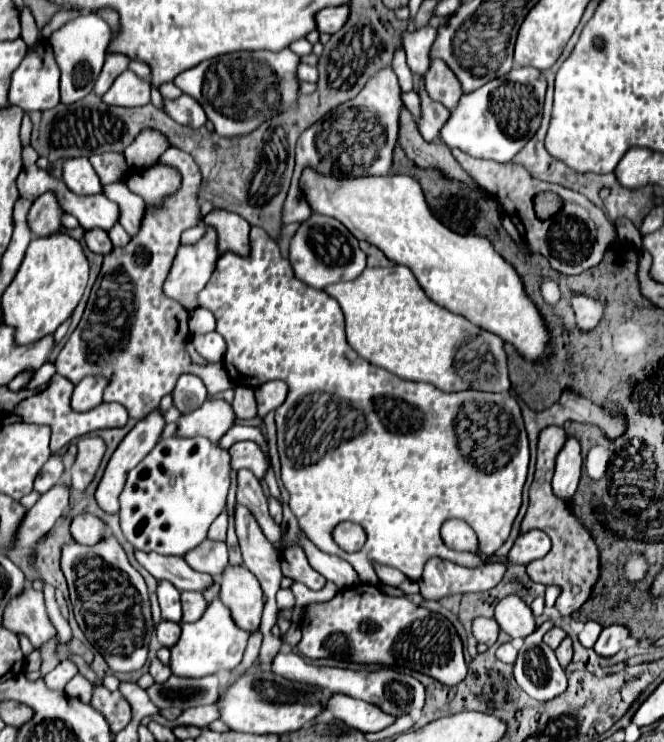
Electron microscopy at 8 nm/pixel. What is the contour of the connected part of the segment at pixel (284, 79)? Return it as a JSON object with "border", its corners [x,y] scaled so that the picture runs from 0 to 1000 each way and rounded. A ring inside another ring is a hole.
{"border":[[[426,66],[417,71],[411,71],[411,69],[357,69],[357,71],[345,71],[345,74],[330,74],[324,80],[312,80],[309,85],[300,85],[297,90],[276,96],[273,101],[267,101],[264,115],[276,125],[282,125],[300,136],[300,142],[312,152],[312,160],[324,168],[327,182],[333,182],[339,187],[351,187],[351,185],[381,179],[405,158],[414,158],[426,147],[441,144],[447,139],[447,131],[450,131],[447,90],[450,90],[450,85],[453,85],[453,80],[438,66]]]}

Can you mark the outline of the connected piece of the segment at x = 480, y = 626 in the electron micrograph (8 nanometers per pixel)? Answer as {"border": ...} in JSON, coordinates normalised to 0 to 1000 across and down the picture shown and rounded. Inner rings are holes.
{"border":[[[715,832],[712,834],[712,856],[721,867],[730,867],[733,872],[739,872],[748,864],[752,856],[752,842],[745,834],[736,832]]]}

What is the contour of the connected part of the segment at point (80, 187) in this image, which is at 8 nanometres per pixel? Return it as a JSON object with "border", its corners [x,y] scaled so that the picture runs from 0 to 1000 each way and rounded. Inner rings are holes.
{"border":[[[131,212],[104,214],[95,222],[95,244],[113,263],[152,263],[152,244]]]}

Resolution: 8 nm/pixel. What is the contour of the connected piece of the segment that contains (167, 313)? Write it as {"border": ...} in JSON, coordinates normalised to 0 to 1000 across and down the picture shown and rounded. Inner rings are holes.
{"border":[[[255,198],[242,209],[239,220],[258,222],[273,233],[273,257],[267,257],[242,279],[221,279],[212,311],[194,325],[194,330],[170,336],[158,344],[152,371],[137,389],[125,430],[83,484],[86,503],[113,519],[131,505],[158,505],[164,519],[155,530],[155,540],[182,543],[200,565],[215,565],[224,554],[230,554],[239,546],[242,532],[258,530],[276,503],[300,505],[312,519],[315,532],[352,519],[339,495],[333,495],[336,489],[297,492],[288,487],[276,468],[276,460],[285,454],[285,425],[264,403],[252,403],[252,398],[245,398],[245,381],[255,371],[255,360],[261,357],[261,346],[267,344],[273,314],[306,301],[300,279],[306,241],[291,212],[267,198]],[[273,430],[276,454],[267,454]]]}

